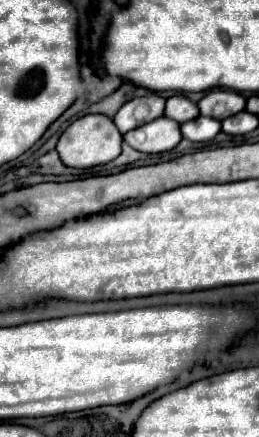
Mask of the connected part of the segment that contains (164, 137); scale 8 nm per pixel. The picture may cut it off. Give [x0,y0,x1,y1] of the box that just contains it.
[124,117,182,153]

